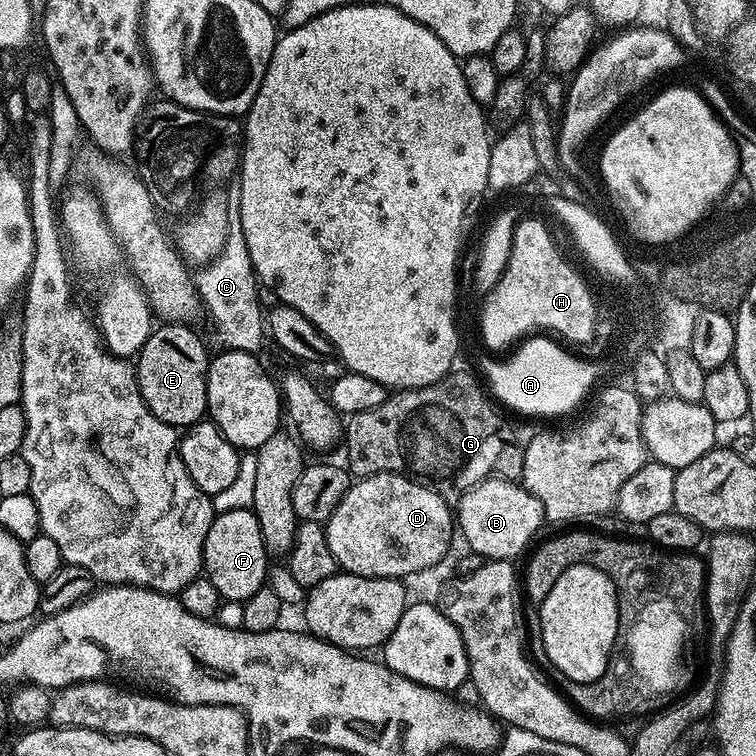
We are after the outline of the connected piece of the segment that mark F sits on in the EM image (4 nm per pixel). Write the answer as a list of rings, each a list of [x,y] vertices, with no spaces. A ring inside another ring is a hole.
[[[251,507],[226,510],[213,515],[210,534],[206,534],[203,575],[214,582],[214,590],[225,601],[249,600],[259,588],[265,587],[268,579],[270,557],[264,545],[260,523]]]

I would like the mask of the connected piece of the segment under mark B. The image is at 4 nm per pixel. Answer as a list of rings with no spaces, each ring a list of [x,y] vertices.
[[[489,478],[475,484],[459,497],[460,505],[455,505],[454,508],[459,535],[461,532],[468,543],[467,547],[484,556],[485,561],[516,558],[524,547],[527,549],[537,539],[536,531],[546,524],[542,502],[538,502],[534,494],[526,491],[523,483],[515,479],[496,479]]]

